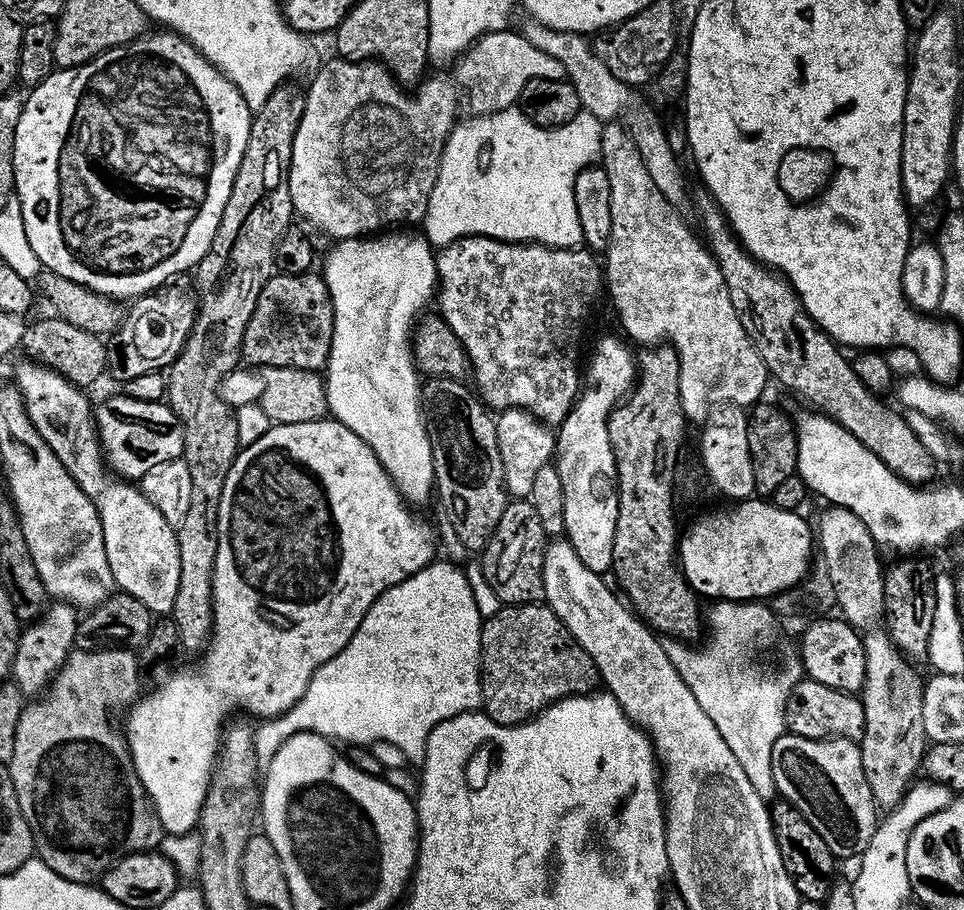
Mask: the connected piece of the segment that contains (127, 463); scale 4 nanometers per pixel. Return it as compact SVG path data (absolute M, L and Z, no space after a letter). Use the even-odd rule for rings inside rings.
M123 394L106 399L95 407L96 429L106 462L113 473L131 481L139 481L153 466L179 459L184 453L184 435L177 416L163 401L139 402Z

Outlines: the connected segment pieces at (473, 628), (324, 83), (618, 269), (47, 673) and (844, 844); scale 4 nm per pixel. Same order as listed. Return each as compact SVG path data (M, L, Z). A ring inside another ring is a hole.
M472 558L466 573L439 560L398 582L398 586L386 589L374 606L370 606L366 618L362 618L362 626L358 626L354 638L312 675L306 694L282 715L260 720L258 726L255 725L252 737L257 765L267 766L286 738L299 732L316 732L333 742L345 740L348 746L394 742L394 746L404 752L409 765L420 766L426 754L426 738L438 722L446 722L446 718L463 712L475 712L481 707L480 625L482 618L492 617L502 605L486 582L479 559Z
M505 30L502 32L487 32L485 36L480 36L471 44L465 52L460 53L451 65L452 72L445 76L429 75L415 89L411 96L411 91L405 90L401 85L392 79L392 73L379 62L365 62L355 64L349 60L331 58L316 72L316 77L312 80L312 85L307 85L304 97L304 113L298 122L298 130L294 134L292 152L286 158L286 175L288 177L288 189L292 206L297 217L305 220L305 225L313 224L320 232L332 236L336 240L350 240L353 238L368 238L373 234L383 233L385 230L395 229L397 226L416 226L421 223L428 209L428 199L430 190L434 190L434 182L438 178L438 166L442 158L444 143L448 141L449 134L452 133L453 126L461 119L462 114L483 114L486 112L497 112L503 108L513 107L519 101L522 94L522 86L531 80L562 80L565 79L564 67L558 58L546 54L546 50L538 50L534 42L530 42L519 31Z
M608 122L601 127L599 159L602 161L602 167L604 167L606 174L610 178L610 242L608 243L606 253L606 259L608 261L603 261L602 264L602 276L606 281L607 295L608 292L612 295L612 304L616 307L617 314L620 315L620 324L624 327L625 332L623 332L623 335L629 341L637 340L640 346L656 346L661 342L667 342L671 347L675 348L680 359L680 397L682 398L682 410L689 421L707 421L713 409L725 404L739 404L741 406L755 405L763 397L760 395L763 394L764 387L770 384L768 368L762 362L762 358L758 354L756 347L752 345L752 339L746 334L742 322L738 322L738 314L734 310L734 302L730 302L730 294L726 290L726 282L722 278L720 265L716 263L715 258L712 257L712 253L702 243L701 237L697 233L695 236L688 229L688 224L684 221L685 217L677 212L674 206L670 206L670 202L666 202L666 198L662 198L658 186L654 186L654 178L650 178L650 170L646 170L646 162L642 158L642 154L636 149L632 137L628 134L627 127L623 123Z
M52 602L39 620L29 623L20 633L18 650L12 663L11 679L25 698L41 695L56 677L56 672L74 651L78 612L67 602ZM77 615L77 616L76 616Z
M785 734L778 738L778 742L774 742L772 773L777 793L792 803L805 816L814 830L822 836L823 841L826 842L836 858L842 858L842 856L856 858L863 854L870 838L876 833L878 809L875 802L872 801L870 786L866 782L866 774L862 770L862 754L857 741L844 740L840 736L815 740Z

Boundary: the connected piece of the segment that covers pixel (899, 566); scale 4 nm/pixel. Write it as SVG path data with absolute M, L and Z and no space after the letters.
M900 558L897 564L890 563L884 572L884 613L888 625L886 631L896 649L913 665L927 661L928 639L934 623L935 586L934 571L924 558Z

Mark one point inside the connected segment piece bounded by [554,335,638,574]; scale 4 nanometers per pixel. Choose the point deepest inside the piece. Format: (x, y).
(584, 457)

